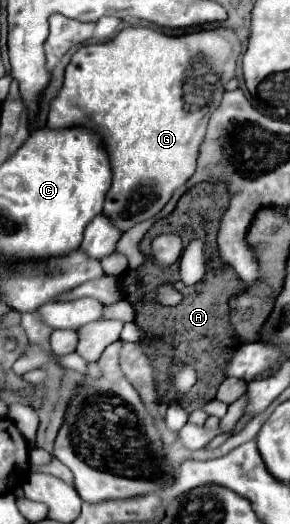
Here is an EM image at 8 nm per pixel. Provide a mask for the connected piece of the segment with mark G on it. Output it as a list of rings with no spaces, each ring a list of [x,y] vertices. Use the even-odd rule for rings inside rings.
[[[137,26],[123,28],[109,42],[81,46],[71,56],[71,62],[65,68],[63,86],[51,102],[47,124],[53,128],[65,128],[73,124],[97,128],[99,124],[99,134],[103,134],[113,170],[113,186],[107,194],[103,214],[109,214],[109,218],[113,218],[123,232],[161,212],[173,192],[193,176],[207,122],[213,110],[221,104],[221,96],[225,92],[223,86],[235,78],[235,62],[239,54],[241,44],[231,28],[201,30],[175,38],[155,28]],[[213,66],[219,68],[219,74],[213,70]],[[181,78],[185,78],[185,94],[181,94]],[[81,106],[91,106],[91,118]]]

